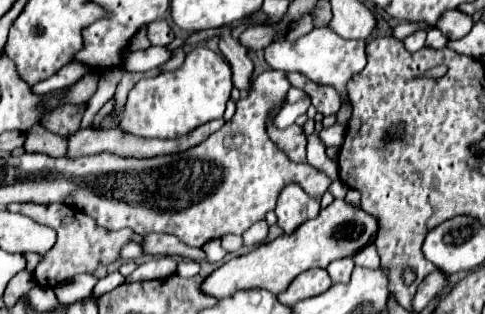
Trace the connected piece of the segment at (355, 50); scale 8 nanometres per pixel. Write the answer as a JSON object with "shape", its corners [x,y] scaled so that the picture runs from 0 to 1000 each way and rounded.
{"shape":[[[668,83],[668,89],[647,89],[639,108],[614,121],[610,134],[594,134],[594,127],[561,134],[544,166],[557,217],[586,223],[586,229],[619,229],[656,268],[689,274],[705,325],[718,325],[713,268],[730,236],[746,223],[746,197],[755,197],[751,191],[755,127],[713,127],[713,121],[701,121],[685,89]]]}

